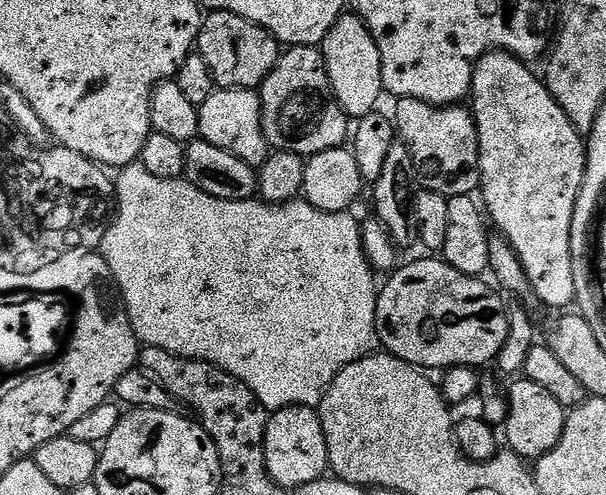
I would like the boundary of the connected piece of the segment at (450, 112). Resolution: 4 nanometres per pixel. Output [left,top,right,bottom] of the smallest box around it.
[396,98,481,196]

